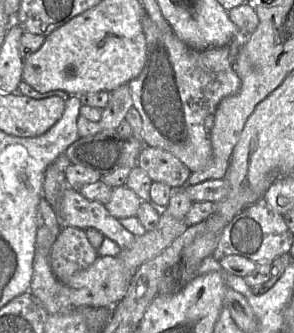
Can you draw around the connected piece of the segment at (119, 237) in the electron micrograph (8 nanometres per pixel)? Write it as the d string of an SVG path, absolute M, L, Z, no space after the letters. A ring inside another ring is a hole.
M70 187L62 196L57 214L63 226L83 230L95 228L116 242L122 250L131 247L136 239L134 234L110 214L104 204L89 200Z

